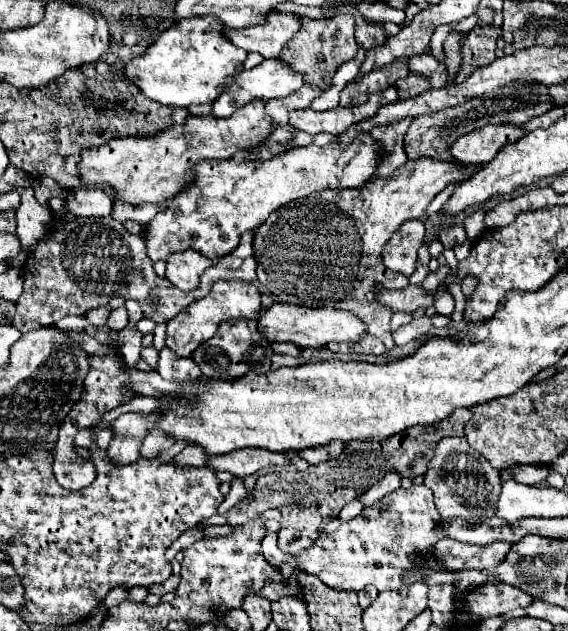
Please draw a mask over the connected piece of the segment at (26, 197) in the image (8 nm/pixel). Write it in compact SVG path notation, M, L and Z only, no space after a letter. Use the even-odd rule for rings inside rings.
M18 187L18 195L22 197L22 203L16 211L18 217L18 227L16 233L22 241L22 251L26 255L26 247L32 251L34 245L38 243L38 239L46 237L46 233L52 227L52 217L50 211L44 209L36 197L34 197L34 189L24 189Z

